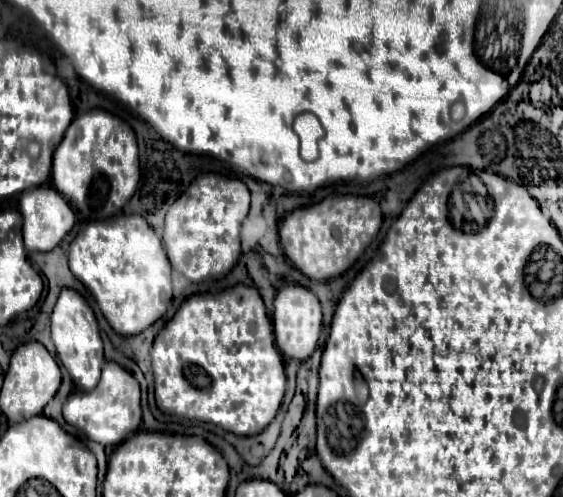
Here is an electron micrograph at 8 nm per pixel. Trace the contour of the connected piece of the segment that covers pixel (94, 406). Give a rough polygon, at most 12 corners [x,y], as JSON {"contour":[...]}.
{"contour":[[103,365],[93,391],[63,405],[91,441],[119,445],[141,425],[141,389],[121,365]]}

